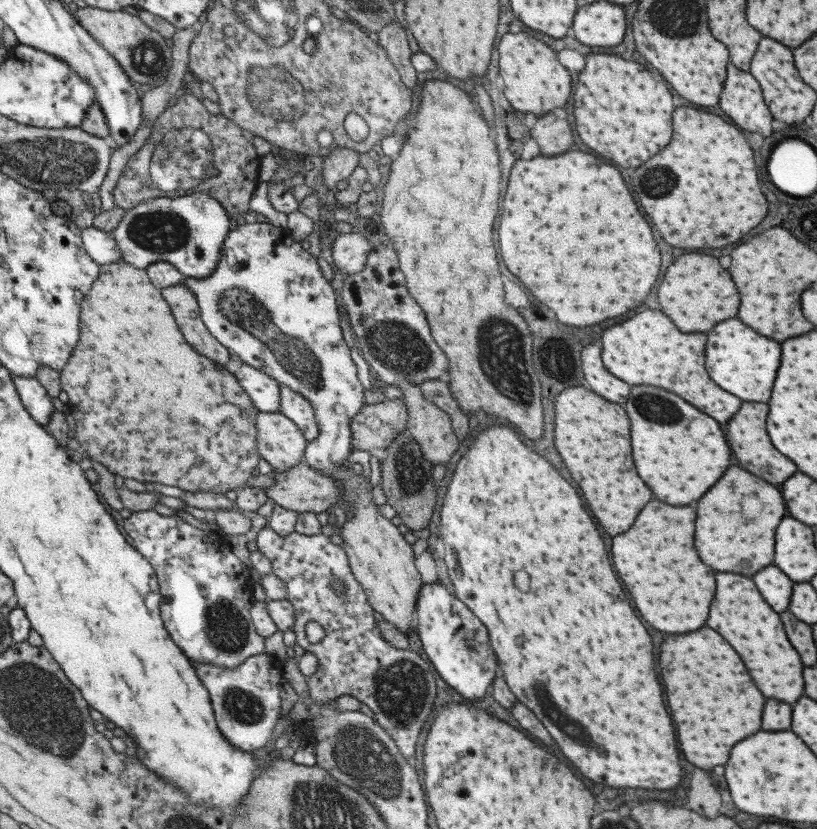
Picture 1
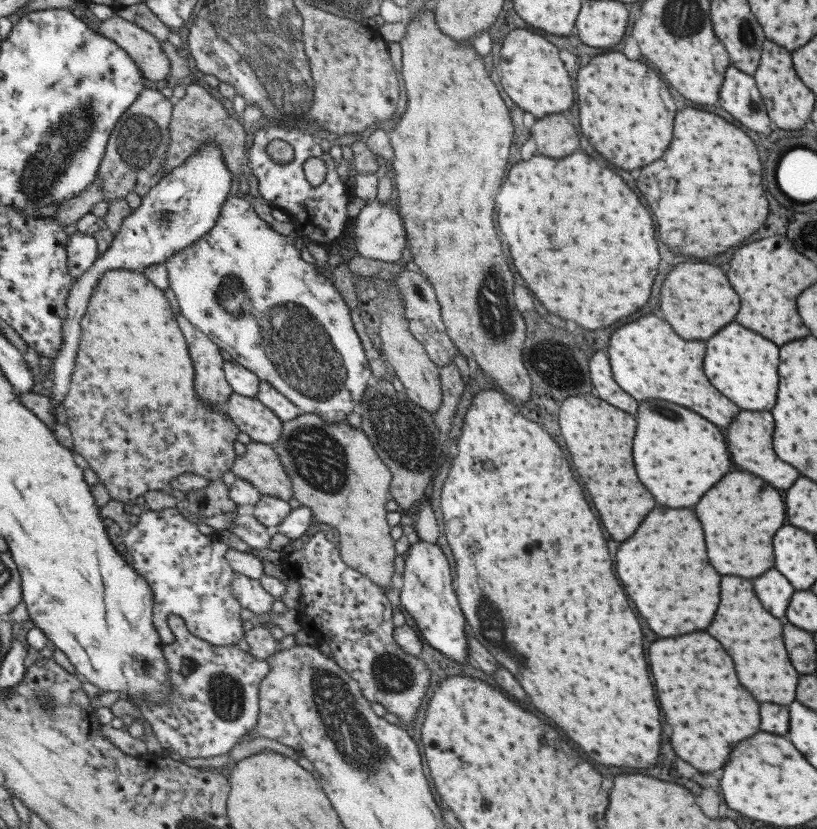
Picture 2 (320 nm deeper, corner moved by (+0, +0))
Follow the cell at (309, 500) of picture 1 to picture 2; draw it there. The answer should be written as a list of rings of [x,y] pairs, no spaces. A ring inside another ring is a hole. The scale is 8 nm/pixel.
[[[253,440],[246,445],[246,453],[237,456],[232,473],[238,479],[251,482],[262,495],[279,497],[281,500],[294,498],[294,485],[271,445]]]

